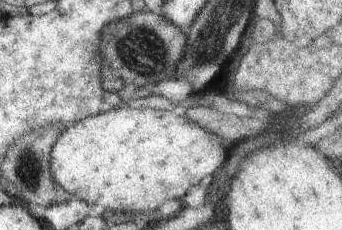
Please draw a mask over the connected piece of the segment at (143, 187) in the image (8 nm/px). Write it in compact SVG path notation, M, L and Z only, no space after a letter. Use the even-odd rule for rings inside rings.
M128 105L93 116L69 125L52 146L50 175L72 199L106 207L107 211L123 213L152 213L168 199L180 199L190 187L207 183L218 167L223 167L232 156L226 145L214 143L214 135L190 121L182 109L175 112L153 108L135 109Z

